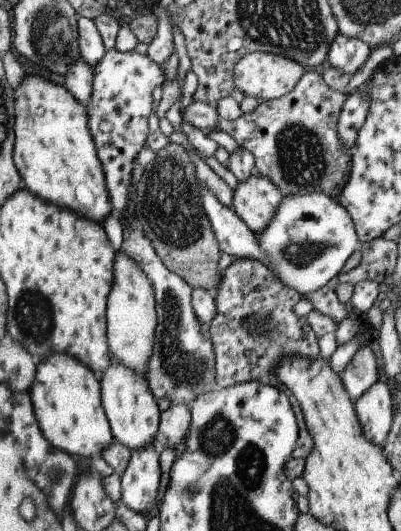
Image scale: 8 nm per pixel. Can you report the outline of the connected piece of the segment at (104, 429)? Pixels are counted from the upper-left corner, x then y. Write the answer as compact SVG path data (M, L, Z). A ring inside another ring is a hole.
M51 353L51 359L36 366L35 381L29 391L45 439L53 447L77 457L91 458L107 449L114 437L103 409L99 376L67 353Z

